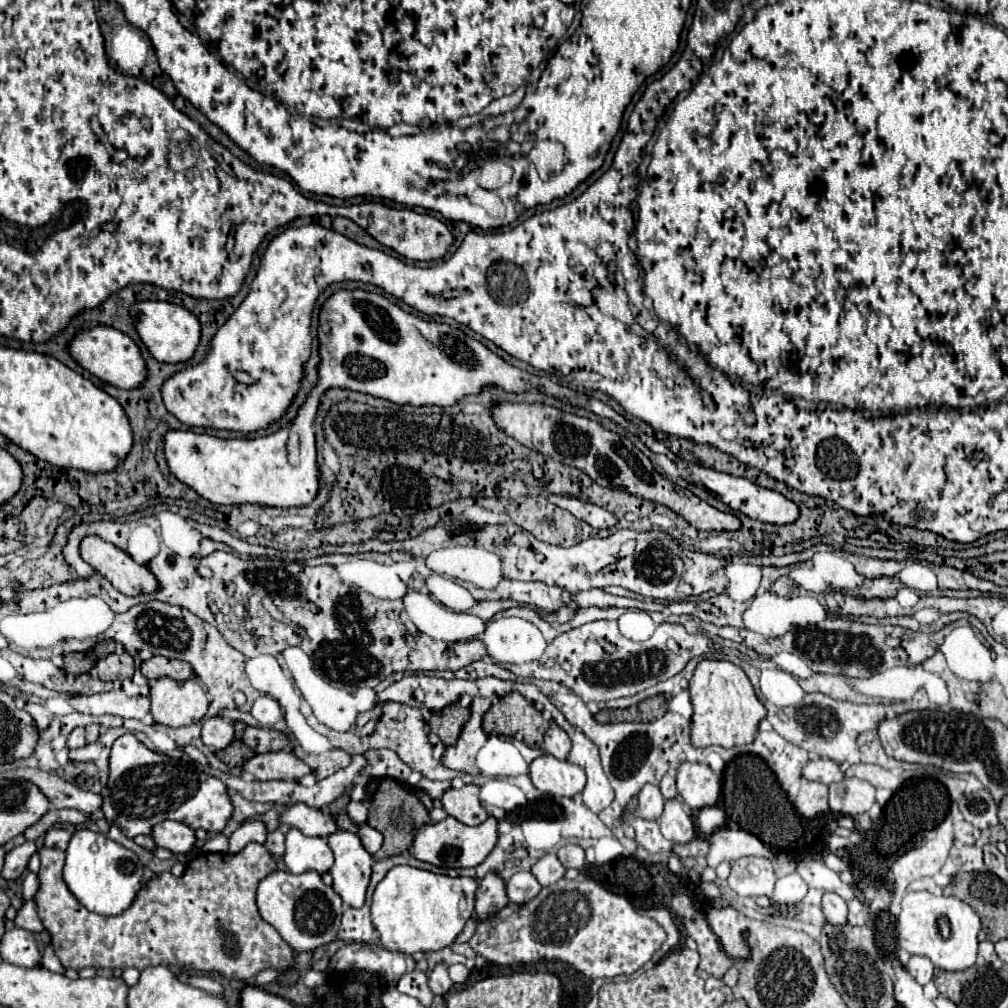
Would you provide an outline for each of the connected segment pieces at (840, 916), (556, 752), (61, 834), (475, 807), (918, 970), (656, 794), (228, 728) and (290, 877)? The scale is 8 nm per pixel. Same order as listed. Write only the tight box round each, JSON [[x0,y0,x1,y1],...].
[[821,892,847,926],[543,722,571,760],[45,828,71,850],[441,784,489,826],[907,956,933,984],[635,784,663,820],[201,716,233,750],[257,870,343,956]]

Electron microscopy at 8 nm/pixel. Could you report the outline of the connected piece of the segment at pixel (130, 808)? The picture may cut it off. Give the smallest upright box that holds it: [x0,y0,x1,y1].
[103,734,233,838]

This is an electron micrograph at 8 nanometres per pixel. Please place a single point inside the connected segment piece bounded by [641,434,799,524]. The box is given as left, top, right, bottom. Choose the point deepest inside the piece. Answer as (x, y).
(753, 500)

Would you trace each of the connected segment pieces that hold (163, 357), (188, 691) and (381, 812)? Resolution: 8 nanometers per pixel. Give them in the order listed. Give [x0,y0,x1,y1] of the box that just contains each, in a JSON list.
[[129,300,201,362],[151,678,209,726],[367,780,431,860]]

